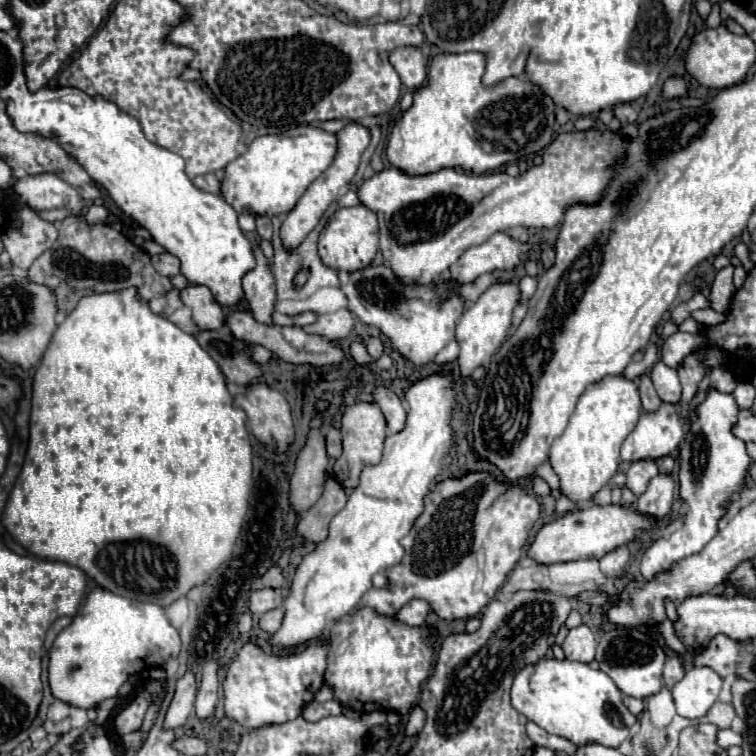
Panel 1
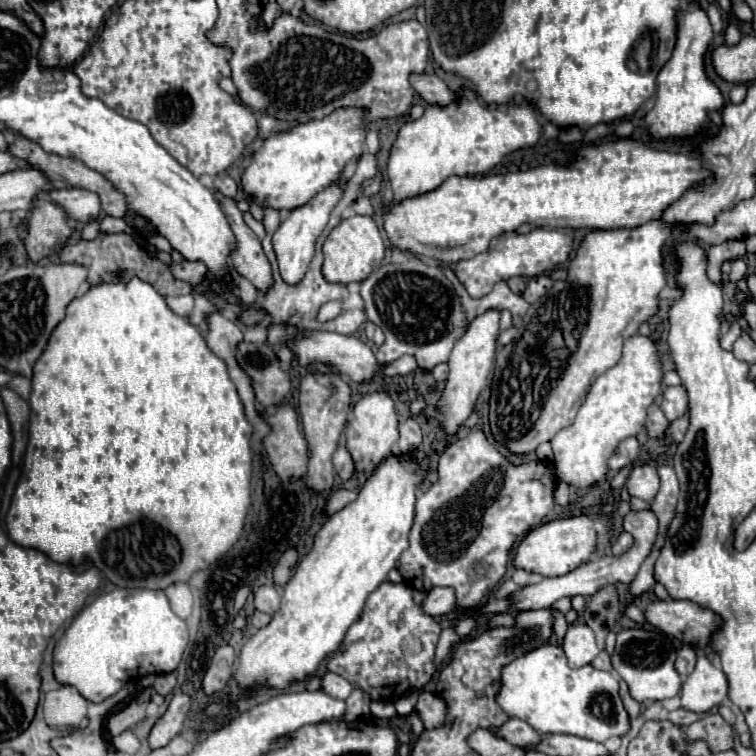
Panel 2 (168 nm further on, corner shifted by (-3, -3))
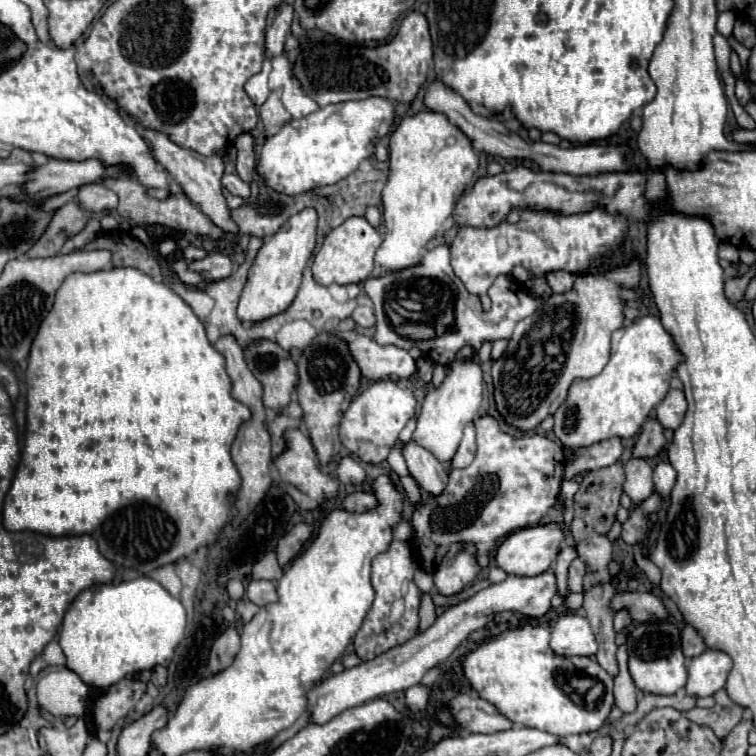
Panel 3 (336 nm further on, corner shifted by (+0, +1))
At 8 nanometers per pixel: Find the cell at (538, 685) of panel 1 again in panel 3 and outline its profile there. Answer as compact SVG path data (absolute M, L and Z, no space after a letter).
M525 625L521 629L507 631L495 637L493 641L477 647L461 661L461 667L469 685L479 693L479 697L493 703L503 715L507 715L517 725L535 727L561 737L599 731L615 705L613 677L597 661L591 661L589 657L555 655L549 647L549 641L551 633L547 627Z

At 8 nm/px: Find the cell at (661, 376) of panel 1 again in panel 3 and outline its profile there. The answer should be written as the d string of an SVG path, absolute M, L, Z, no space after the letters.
M671 389L667 393L667 397L657 405L655 415L659 419L659 423L663 423L663 427L679 427L679 423L683 421L683 415L687 411L687 401L683 391L679 389Z

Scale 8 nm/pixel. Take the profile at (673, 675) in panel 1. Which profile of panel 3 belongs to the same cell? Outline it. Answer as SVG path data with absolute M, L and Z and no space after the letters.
M685 625L685 629L681 631L681 647L683 647L685 659L693 659L707 649L703 639L697 635L697 631L691 625Z

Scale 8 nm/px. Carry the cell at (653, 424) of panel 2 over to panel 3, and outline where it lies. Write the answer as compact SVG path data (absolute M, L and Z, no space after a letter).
M647 419L641 427L639 439L633 447L633 457L641 457L641 459L649 459L655 457L665 445L665 437L663 437L663 425L657 419Z

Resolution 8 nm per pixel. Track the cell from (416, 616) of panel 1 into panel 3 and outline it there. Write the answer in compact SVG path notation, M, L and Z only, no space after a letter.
M451 545L451 549L449 549L449 553L445 555L443 563L441 563L439 569L433 573L433 583L435 583L435 589L437 589L439 595L451 597L451 595L461 593L461 591L475 579L477 573L479 573L479 565L475 563L475 547L465 547L465 549L461 549L461 545Z

